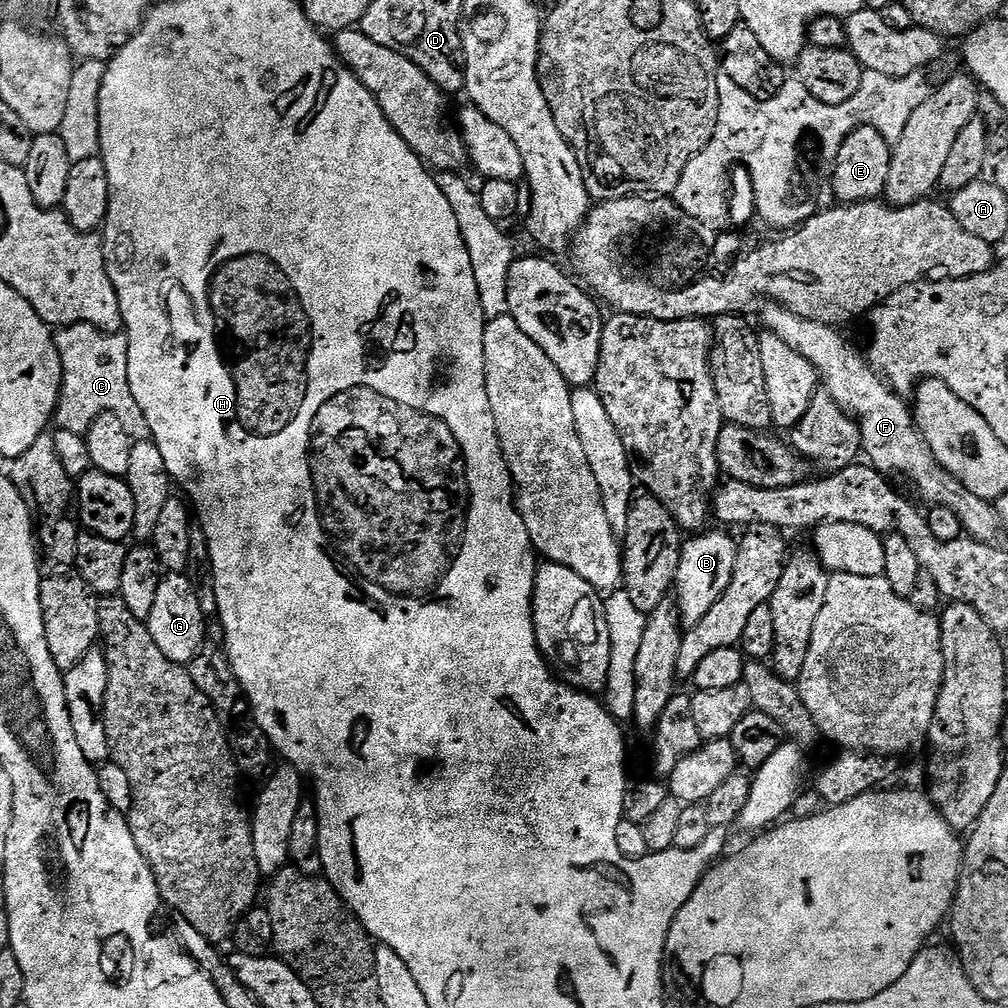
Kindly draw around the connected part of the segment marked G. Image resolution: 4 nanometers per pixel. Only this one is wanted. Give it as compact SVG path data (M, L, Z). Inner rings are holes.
M170 572L161 575L158 582L158 595L154 598L154 607L150 609L150 618L146 622L150 638L158 645L158 650L175 664L188 665L205 647L204 635L208 628L206 617L200 605L200 593L197 585L187 575Z

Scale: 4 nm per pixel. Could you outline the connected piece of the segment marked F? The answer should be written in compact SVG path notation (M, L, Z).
M768 302L764 308L763 327L778 334L778 338L782 338L786 346L798 350L802 358L816 367L823 391L834 398L834 402L838 402L838 406L842 406L842 410L860 427L860 447L871 467L893 477L905 476L916 487L917 494L925 500L925 505L950 510L958 517L961 529L971 539L992 544L995 536L1001 535L1002 529L995 507L989 501L978 498L978 494L970 494L970 490L966 490L962 482L958 482L941 467L917 431L913 409L904 405L905 397L899 392L893 392L867 359L861 353L859 356L836 333L839 331L833 325L810 322L794 314L783 304Z

